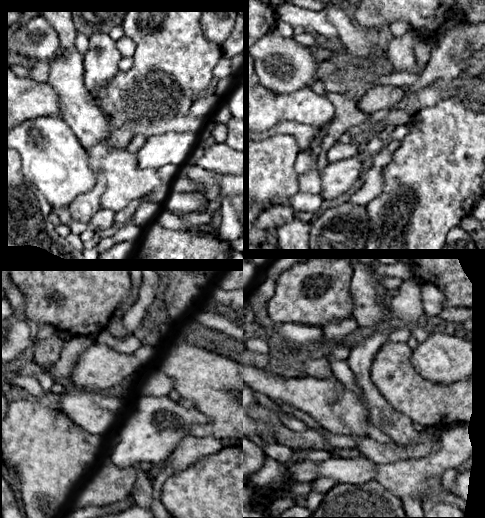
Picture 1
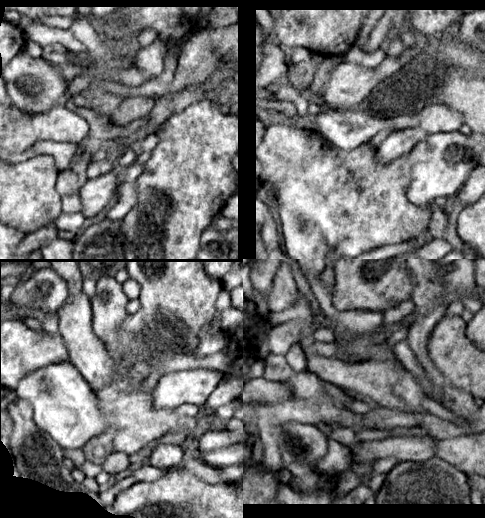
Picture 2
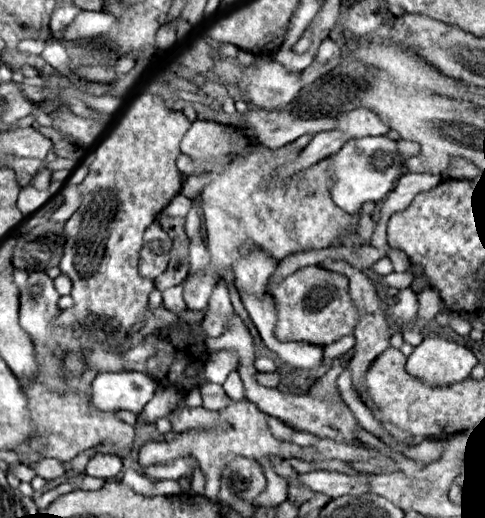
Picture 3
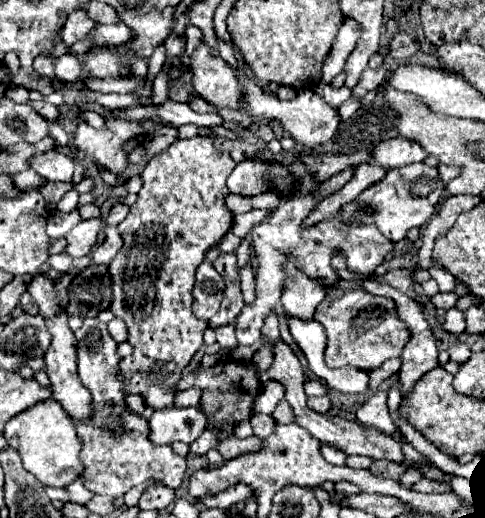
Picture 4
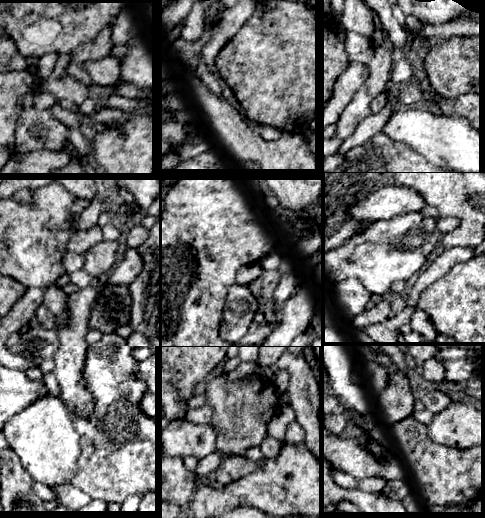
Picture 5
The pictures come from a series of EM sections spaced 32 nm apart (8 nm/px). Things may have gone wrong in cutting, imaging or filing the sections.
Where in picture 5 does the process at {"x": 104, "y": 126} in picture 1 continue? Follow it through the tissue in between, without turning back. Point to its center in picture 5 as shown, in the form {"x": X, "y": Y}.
{"x": 70, "y": 357}

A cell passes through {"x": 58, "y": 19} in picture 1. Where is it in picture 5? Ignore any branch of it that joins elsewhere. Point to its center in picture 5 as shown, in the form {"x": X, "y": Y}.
{"x": 55, "y": 298}

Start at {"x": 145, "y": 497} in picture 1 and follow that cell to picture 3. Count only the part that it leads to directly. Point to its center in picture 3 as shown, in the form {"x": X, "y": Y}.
{"x": 366, "y": 226}

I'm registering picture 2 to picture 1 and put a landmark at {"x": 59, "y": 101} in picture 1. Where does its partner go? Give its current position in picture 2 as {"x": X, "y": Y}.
{"x": 69, "y": 348}

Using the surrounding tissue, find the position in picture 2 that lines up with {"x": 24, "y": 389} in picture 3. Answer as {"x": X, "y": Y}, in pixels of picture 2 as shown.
{"x": 94, "y": 392}

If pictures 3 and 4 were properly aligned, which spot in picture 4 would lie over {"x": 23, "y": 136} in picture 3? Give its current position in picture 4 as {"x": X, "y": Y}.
{"x": 48, "y": 159}

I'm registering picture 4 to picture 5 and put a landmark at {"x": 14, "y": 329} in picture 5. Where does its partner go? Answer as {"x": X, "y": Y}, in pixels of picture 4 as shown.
{"x": 0, "y": 317}

